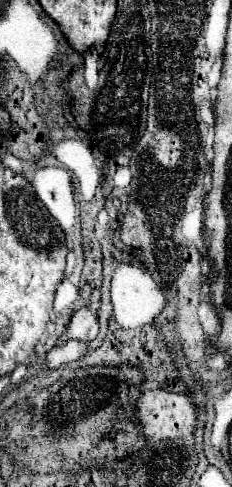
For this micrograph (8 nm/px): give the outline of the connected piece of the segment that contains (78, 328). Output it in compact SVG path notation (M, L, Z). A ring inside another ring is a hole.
M78 309L72 315L66 333L56 341L56 347L62 347L64 343L68 343L72 339L90 343L96 339L96 335L98 335L98 315L90 309Z

